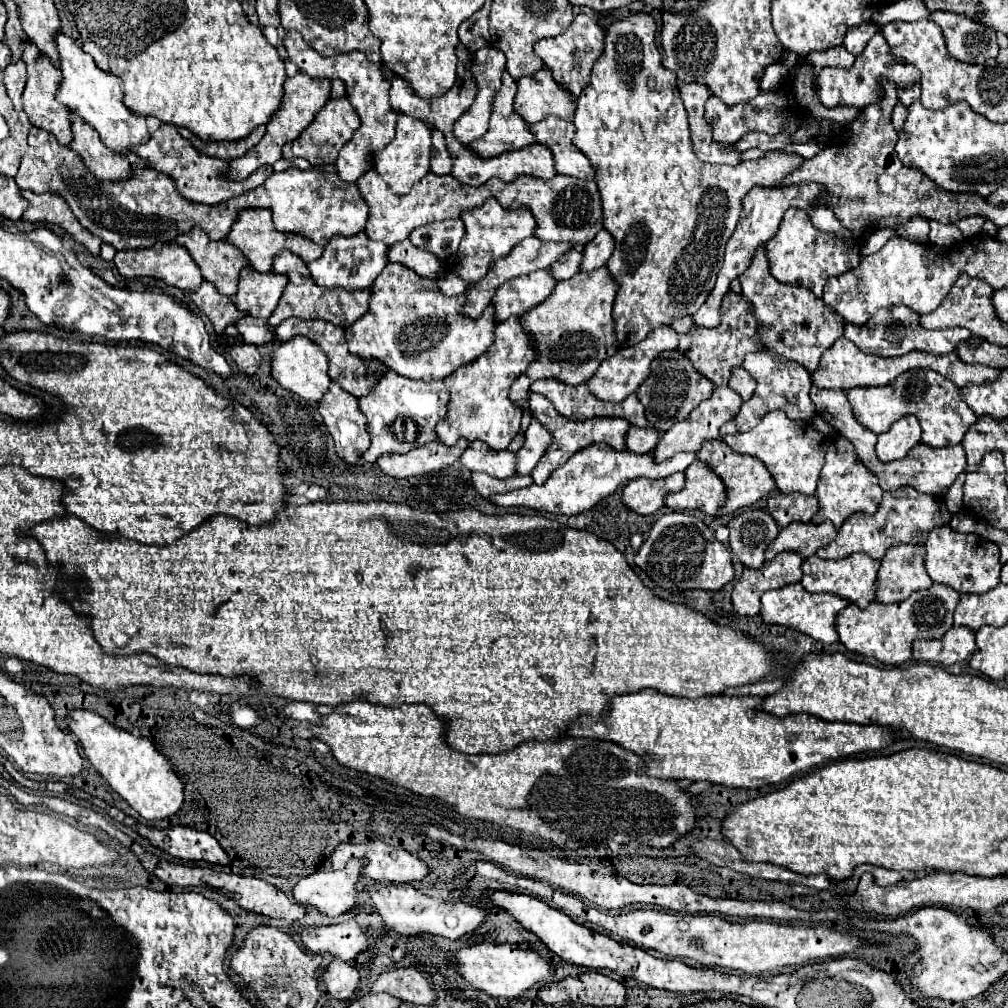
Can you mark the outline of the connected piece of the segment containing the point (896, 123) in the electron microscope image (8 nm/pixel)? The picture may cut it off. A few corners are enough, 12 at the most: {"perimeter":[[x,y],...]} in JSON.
{"perimeter":[[900,101],[895,105],[891,118],[897,132],[903,126],[907,108]]}

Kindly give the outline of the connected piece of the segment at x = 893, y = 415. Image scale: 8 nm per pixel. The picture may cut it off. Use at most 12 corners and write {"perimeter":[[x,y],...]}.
{"perimeter":[[929,369],[847,391],[875,435],[915,415],[929,447],[959,445],[977,421],[959,387]]}

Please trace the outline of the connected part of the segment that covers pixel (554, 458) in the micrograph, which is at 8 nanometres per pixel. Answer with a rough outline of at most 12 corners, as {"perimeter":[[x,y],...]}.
{"perimeter":[[531,395],[533,417],[553,443],[531,477],[545,483],[575,451],[605,443],[625,449],[625,419],[569,421],[543,395]]}

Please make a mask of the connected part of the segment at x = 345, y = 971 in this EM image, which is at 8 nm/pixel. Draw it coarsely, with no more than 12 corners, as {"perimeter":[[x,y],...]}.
{"perimeter":[[335,957],[321,979],[335,999],[355,995],[361,975]]}

